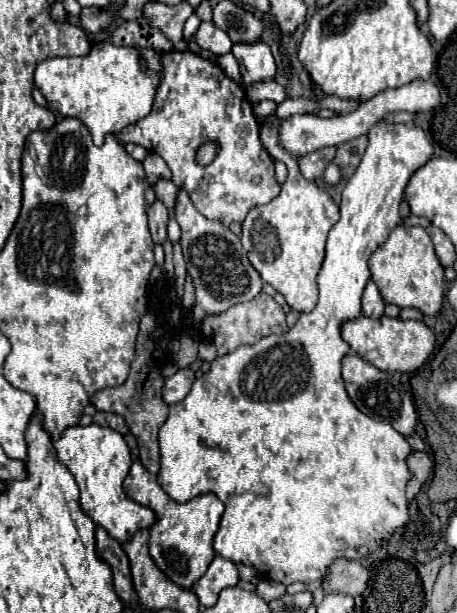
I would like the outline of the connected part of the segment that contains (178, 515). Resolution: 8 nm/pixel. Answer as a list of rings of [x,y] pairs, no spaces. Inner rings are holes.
[[[140,462],[132,464],[124,480],[124,490],[128,498],[142,506],[152,508],[158,516],[158,522],[150,528],[150,554],[158,568],[178,586],[192,588],[198,582],[198,578],[206,572],[212,558],[216,556],[212,540],[218,530],[224,504],[218,500],[216,494],[200,494],[188,500],[186,504],[178,504],[160,488],[156,476],[150,474]]]

